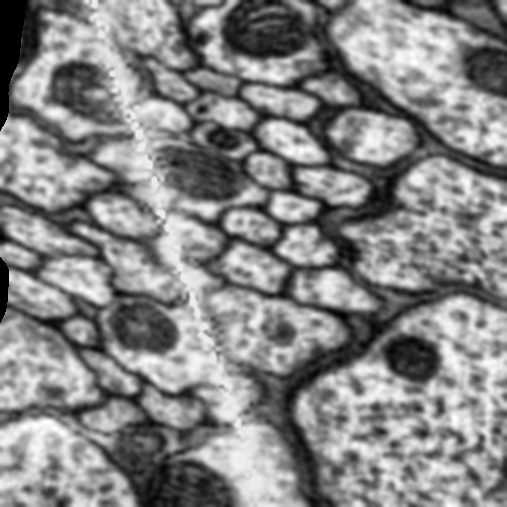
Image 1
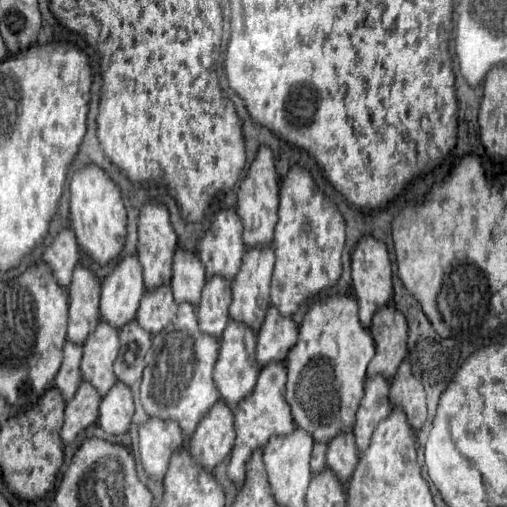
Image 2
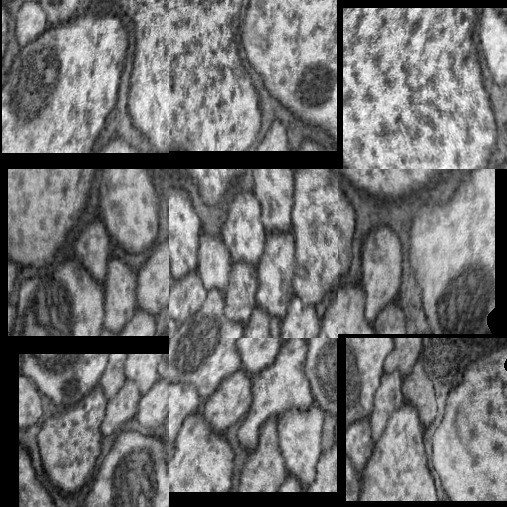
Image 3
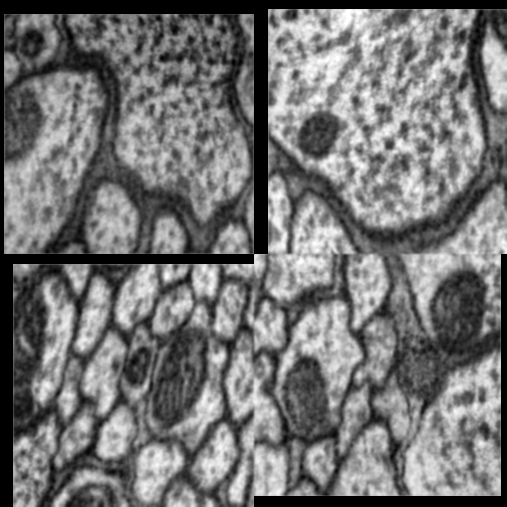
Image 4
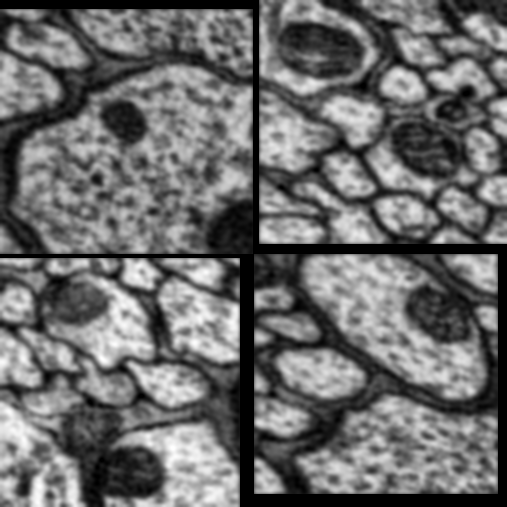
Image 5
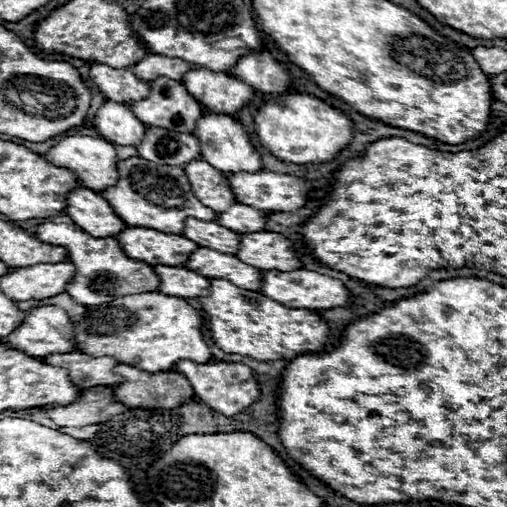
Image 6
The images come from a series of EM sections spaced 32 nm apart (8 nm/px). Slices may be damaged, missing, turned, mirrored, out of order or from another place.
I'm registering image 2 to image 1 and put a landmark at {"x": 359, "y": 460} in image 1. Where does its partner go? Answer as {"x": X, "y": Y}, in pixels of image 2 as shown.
{"x": 401, "y": 130}

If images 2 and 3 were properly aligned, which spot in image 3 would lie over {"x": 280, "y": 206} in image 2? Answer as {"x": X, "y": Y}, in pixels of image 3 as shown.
{"x": 294, "y": 190}

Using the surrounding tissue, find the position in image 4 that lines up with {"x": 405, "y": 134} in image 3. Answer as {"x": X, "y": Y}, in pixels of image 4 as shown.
{"x": 394, "y": 159}

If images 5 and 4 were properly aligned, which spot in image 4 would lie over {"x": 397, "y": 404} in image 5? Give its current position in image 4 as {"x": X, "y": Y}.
{"x": 124, "y": 147}

